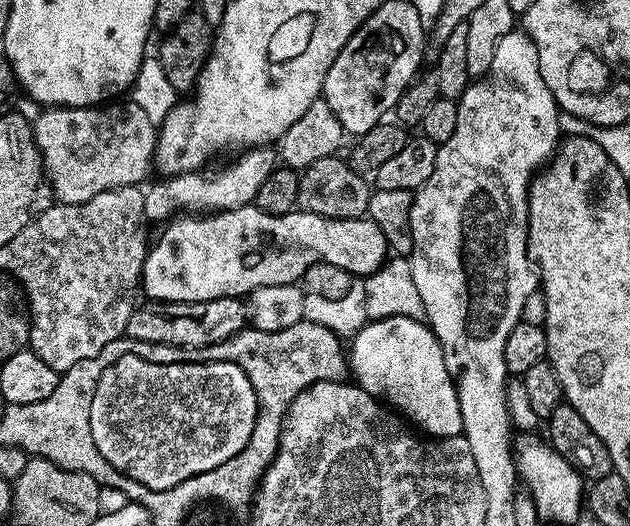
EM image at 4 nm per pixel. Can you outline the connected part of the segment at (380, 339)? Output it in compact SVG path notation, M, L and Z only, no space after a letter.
M410 317L374 319L358 330L353 341L352 361L354 373L358 376L356 378L358 385L379 398L387 397L395 410L401 411L411 422L414 420L420 428L427 429L435 438L456 436L463 432L457 387L448 373L448 368L444 365L441 343L427 324Z

